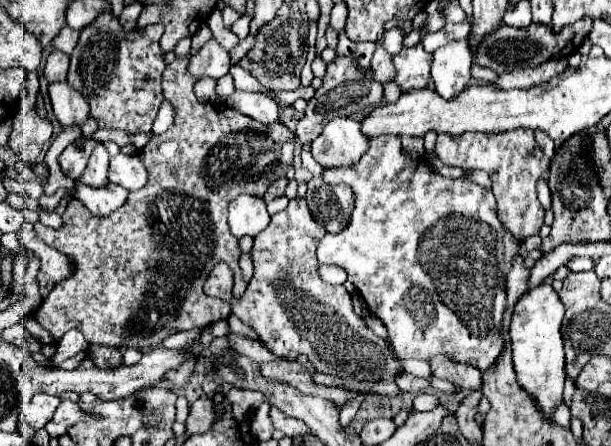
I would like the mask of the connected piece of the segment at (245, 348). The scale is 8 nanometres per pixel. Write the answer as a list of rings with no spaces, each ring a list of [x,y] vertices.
[[[229,332],[227,338],[229,338],[229,346],[231,346],[235,352],[245,354],[245,356],[257,360],[259,364],[269,362],[269,360],[279,360],[279,358],[275,358],[261,342],[255,342],[255,340],[247,338],[247,336],[239,336],[239,334],[231,334],[231,332]]]

